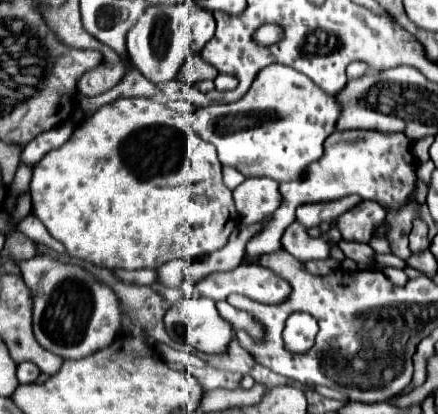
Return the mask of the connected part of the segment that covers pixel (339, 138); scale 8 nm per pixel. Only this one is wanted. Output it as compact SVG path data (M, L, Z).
M346 130L346 132L334 132L326 140L326 154L310 164L300 180L280 184L282 204L274 212L272 220L260 232L254 236L248 246L248 258L256 258L262 254L276 252L280 248L280 238L286 230L286 226L294 220L294 210L302 204L312 202L326 202L326 200L338 200L348 194L358 194L364 200L376 200L386 206L386 210L398 208L408 202L408 196L414 192L416 182L416 166L414 156L410 154L412 142L408 138L402 138L400 134L374 134L368 130Z

